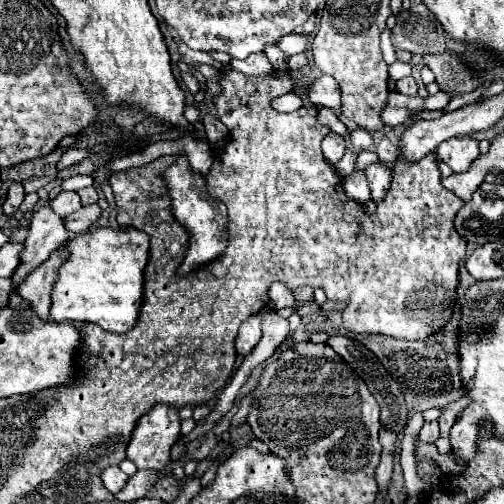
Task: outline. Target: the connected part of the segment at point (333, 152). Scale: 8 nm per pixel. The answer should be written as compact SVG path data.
M329 132L325 136L325 140L323 140L323 154L325 154L325 158L331 164L337 164L341 160L343 152L345 152L345 140L343 140L343 136L339 136L335 132Z

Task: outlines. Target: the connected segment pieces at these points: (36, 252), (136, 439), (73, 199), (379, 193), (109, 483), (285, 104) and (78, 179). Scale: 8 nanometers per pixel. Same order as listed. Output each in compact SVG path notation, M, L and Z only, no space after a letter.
M51 206L39 208L31 218L29 238L25 240L25 250L21 254L21 266L13 274L15 286L19 286L35 266L47 260L49 254L69 238L71 234L65 228L65 220Z
M169 404L153 406L133 428L127 458L139 468L161 470L169 464L169 450L181 436L179 410Z
M61 192L57 198L53 198L51 206L61 216L69 216L69 212L77 212L77 208L81 208L81 200L79 200L77 192Z
M375 162L375 164L365 168L365 174L367 174L369 186L371 186L371 192L373 192L373 200L381 200L387 194L389 186L391 186L393 172L385 164Z
M111 466L111 468L105 468L105 470L101 472L101 482L103 482L103 486L105 486L109 492L113 492L113 494L117 494L117 492L125 486L127 478L129 478L129 476L127 476L119 466Z
M293 92L283 94L283 96L273 100L273 108L277 112L293 112L293 110L299 110L301 106L303 106L303 100L297 94L293 94Z
M73 176L73 178L65 178L61 182L61 188L63 190L81 190L81 188L87 188L87 186L93 186L93 178L91 176Z

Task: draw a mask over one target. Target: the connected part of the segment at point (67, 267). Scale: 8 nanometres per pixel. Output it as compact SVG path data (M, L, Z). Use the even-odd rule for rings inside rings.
M99 228L67 242L71 250L53 288L53 322L93 322L123 334L137 324L143 304L143 270L149 262L149 236L139 230Z

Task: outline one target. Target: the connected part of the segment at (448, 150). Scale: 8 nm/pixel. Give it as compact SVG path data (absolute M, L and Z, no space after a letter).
M471 136L449 138L439 144L437 154L453 172L467 172L473 164L473 158L479 156L479 144Z

